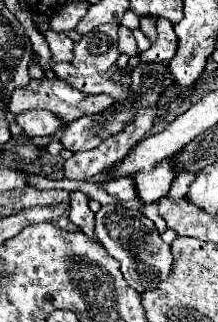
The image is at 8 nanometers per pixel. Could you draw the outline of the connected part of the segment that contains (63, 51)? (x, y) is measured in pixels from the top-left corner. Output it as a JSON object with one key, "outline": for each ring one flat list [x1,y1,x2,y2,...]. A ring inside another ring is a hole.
{"outline":[[47,29,41,31,45,41,49,43,49,49,53,53,53,61,51,65,59,63,59,61,71,61,73,59,73,39,67,37,63,31,55,31,55,29]]}

